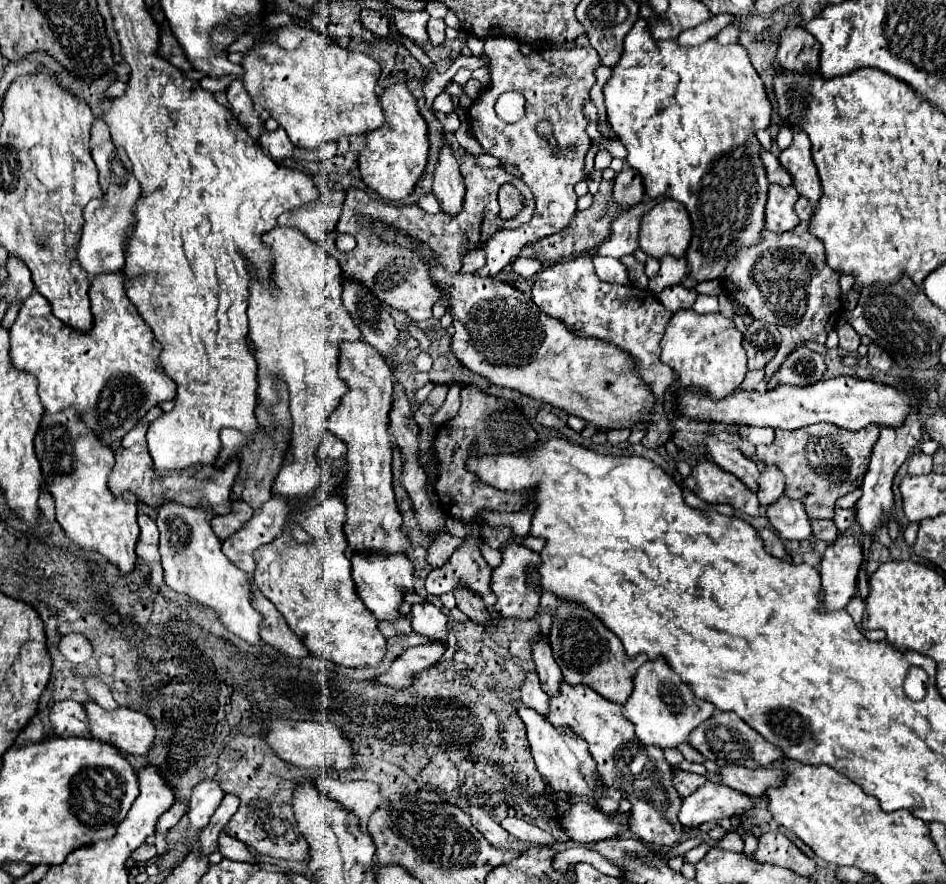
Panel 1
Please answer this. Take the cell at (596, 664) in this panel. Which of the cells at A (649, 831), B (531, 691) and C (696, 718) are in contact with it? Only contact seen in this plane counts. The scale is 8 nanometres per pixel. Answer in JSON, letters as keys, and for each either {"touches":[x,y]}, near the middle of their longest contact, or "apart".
{"A":{"touches":[594,691]},"B":"apart","C":{"touches":[632,682]}}

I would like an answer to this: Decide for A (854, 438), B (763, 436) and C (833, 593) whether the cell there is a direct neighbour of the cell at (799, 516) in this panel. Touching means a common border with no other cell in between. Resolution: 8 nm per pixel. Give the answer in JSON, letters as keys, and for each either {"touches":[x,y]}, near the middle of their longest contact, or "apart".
{"A":{"touches":[801,504]},"B":"apart","C":"apart"}

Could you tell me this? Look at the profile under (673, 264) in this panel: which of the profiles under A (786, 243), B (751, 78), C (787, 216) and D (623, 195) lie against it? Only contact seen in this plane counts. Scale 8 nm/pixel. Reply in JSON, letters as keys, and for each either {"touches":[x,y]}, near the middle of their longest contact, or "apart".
{"A":"apart","B":{"touches":[688,264]},"C":"apart","D":"apart"}

